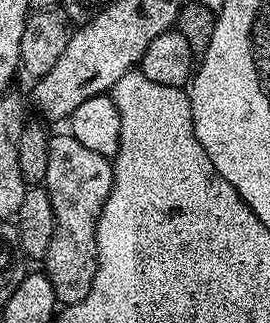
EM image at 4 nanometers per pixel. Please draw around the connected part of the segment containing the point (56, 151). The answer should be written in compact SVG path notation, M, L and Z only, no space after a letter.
M70 132L54 133L48 143L48 171L44 188L54 208L55 230L48 244L48 251L44 258L44 272L52 283L55 299L59 306L65 307L80 303L88 291L92 291L92 279L96 279L98 266L98 248L96 247L96 227L98 216L102 213L104 203L114 186L114 166L111 158L96 155L96 151L88 151L80 139L73 137Z

